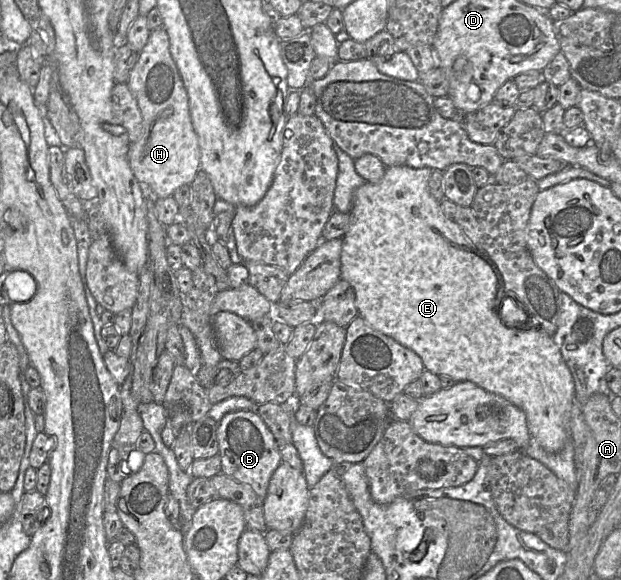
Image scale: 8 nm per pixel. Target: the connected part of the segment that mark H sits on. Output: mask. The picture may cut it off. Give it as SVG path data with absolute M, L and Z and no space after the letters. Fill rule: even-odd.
M163 27L151 31L126 83L136 98L143 119L140 138L131 143L129 147L129 164L138 182L147 184L157 199L172 197L177 188L182 185L190 185L200 169L200 149L190 117L189 100L181 76L170 54L169 45L168 34Z

